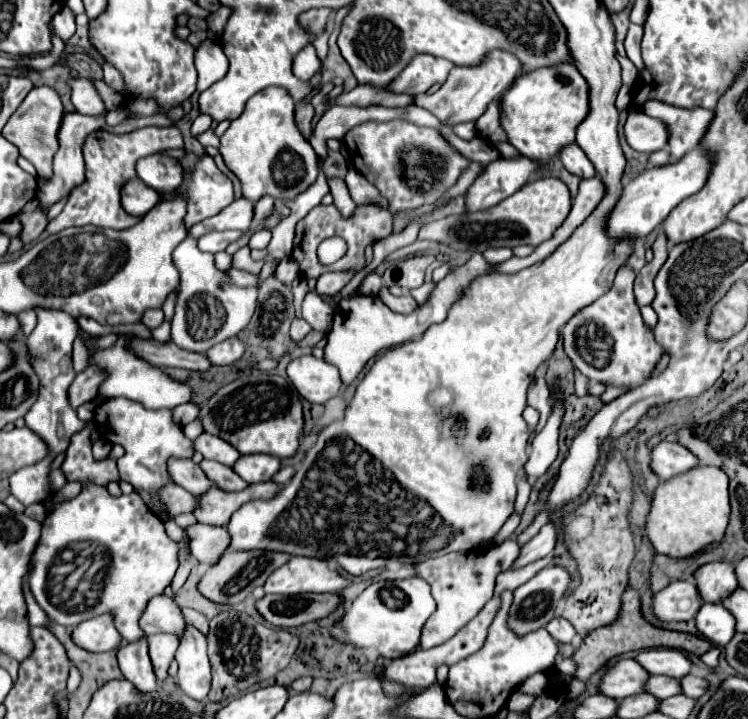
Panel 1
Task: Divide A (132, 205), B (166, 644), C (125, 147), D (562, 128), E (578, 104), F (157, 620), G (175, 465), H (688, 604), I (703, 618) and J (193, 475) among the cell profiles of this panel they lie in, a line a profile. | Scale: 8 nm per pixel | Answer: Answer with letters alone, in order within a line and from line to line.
A
B
C
D E
F
G J
H
I

